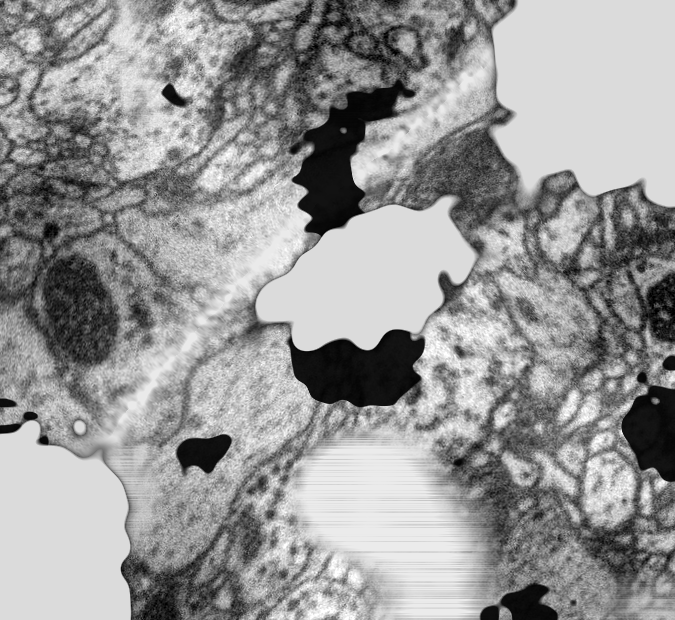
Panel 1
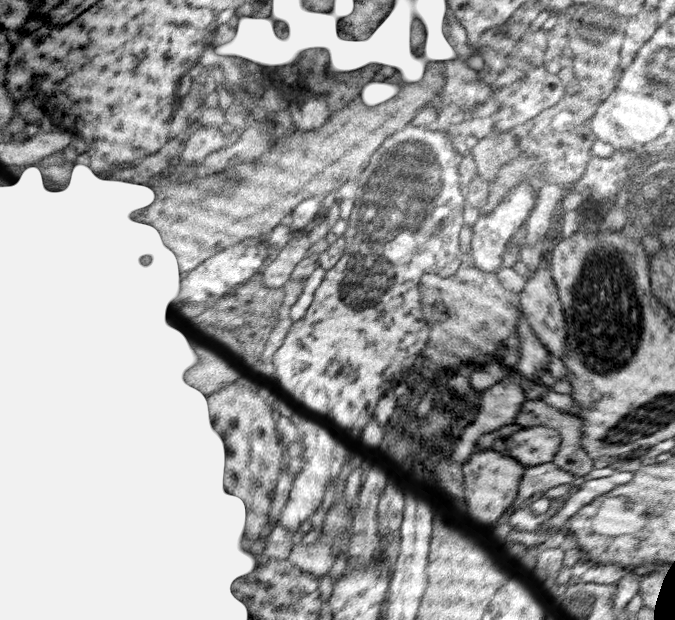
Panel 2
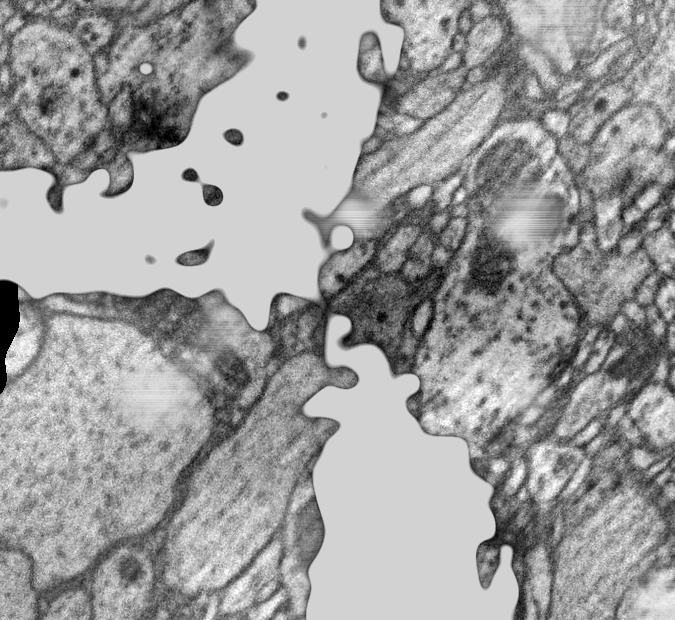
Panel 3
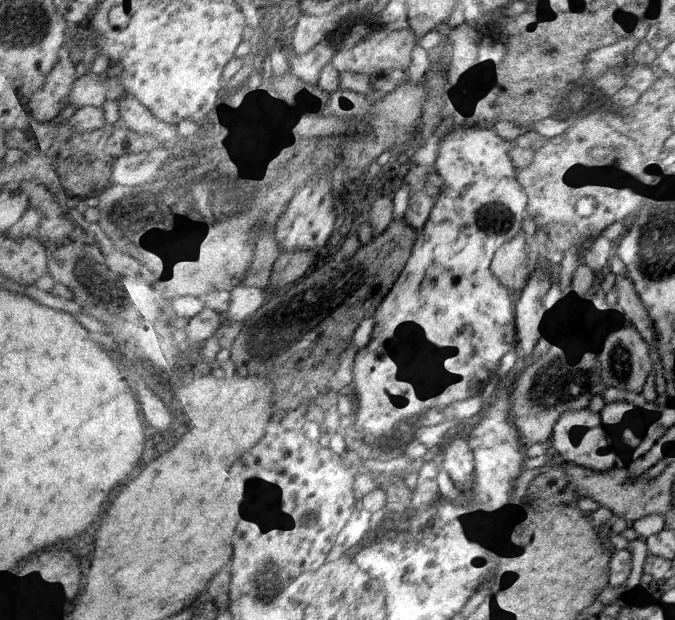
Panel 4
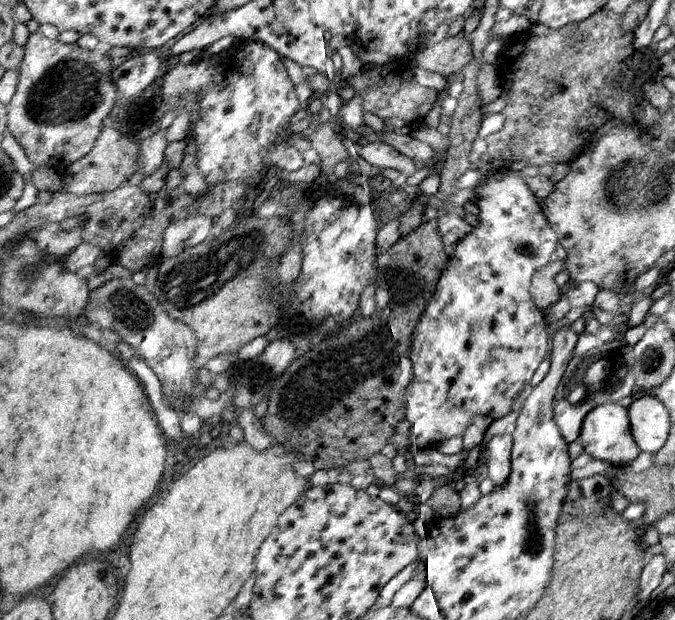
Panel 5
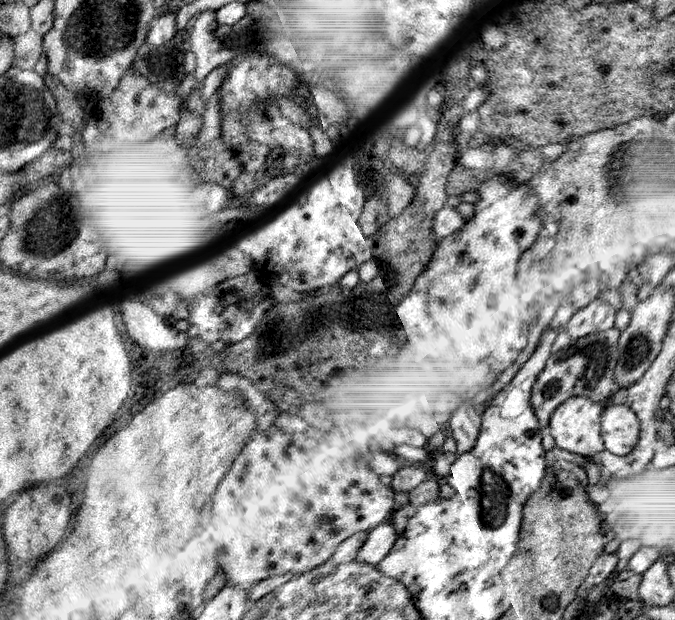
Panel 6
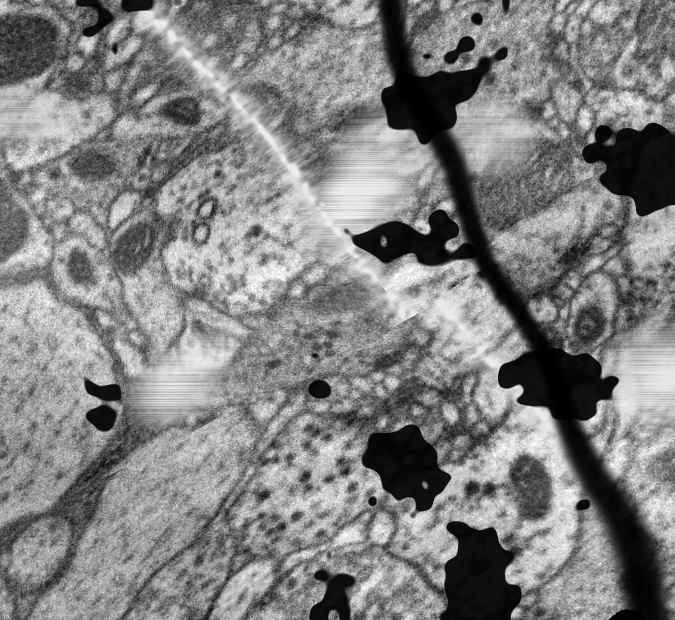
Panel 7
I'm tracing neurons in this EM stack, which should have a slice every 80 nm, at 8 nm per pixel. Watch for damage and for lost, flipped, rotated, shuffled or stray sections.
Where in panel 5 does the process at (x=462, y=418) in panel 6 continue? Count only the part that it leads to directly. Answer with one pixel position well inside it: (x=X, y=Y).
(x=498, y=455)

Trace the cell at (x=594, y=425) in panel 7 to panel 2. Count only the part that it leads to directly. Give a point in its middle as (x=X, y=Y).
(x=534, y=446)

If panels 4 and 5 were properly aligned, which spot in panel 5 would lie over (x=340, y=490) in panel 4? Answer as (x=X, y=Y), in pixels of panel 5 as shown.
(x=388, y=538)

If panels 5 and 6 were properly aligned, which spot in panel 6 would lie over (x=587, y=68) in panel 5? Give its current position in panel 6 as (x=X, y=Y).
(x=607, y=58)

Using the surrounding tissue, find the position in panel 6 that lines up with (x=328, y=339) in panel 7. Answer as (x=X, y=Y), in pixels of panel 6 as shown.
(x=354, y=350)

